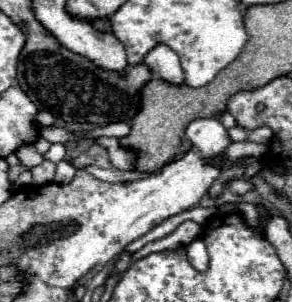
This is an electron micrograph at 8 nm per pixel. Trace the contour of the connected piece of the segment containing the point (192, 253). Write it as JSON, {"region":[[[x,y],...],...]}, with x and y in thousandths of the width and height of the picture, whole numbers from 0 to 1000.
{"region":[[[688,788],[661,795],[661,801],[640,815],[640,854],[647,854],[647,868],[661,874],[661,887],[675,887],[675,894],[688,894],[688,901],[716,881],[709,821],[702,821],[702,808],[695,808]]]}

